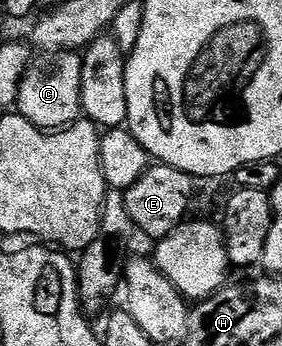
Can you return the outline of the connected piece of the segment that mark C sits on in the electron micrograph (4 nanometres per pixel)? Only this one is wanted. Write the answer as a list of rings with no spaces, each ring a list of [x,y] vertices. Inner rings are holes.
[[[75,50],[54,51],[31,64],[20,78],[18,114],[42,131],[59,131],[81,118],[82,58]]]

